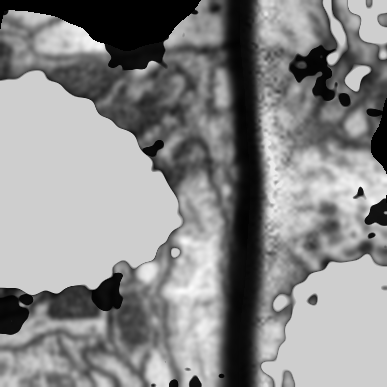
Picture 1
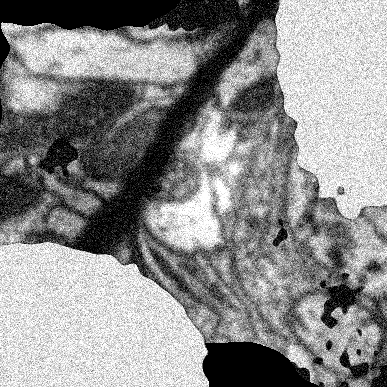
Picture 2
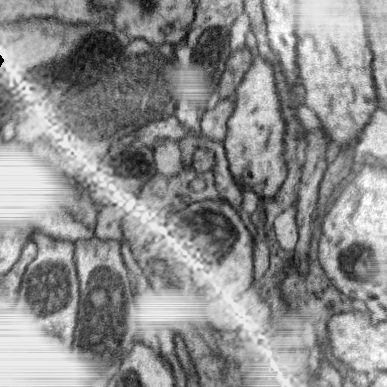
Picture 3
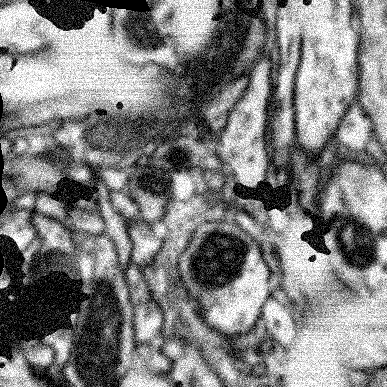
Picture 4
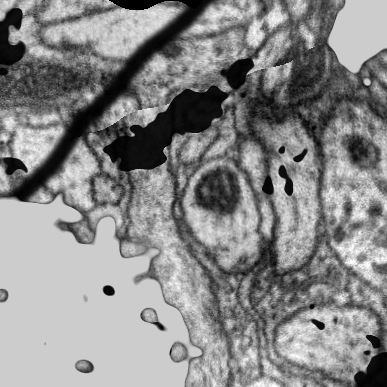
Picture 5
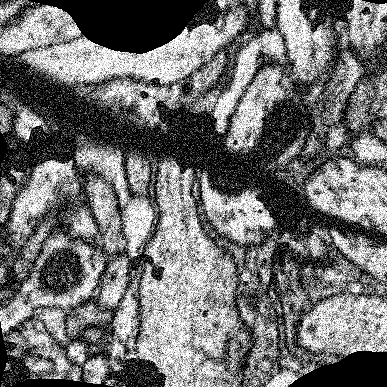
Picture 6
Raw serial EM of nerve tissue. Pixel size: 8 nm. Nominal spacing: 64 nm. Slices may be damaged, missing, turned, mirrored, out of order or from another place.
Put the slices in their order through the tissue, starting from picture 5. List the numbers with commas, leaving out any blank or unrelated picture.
5, 6, 1, 2, 3, 4

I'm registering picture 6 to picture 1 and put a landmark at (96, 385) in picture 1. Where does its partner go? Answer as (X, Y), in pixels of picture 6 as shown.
(73, 356)

